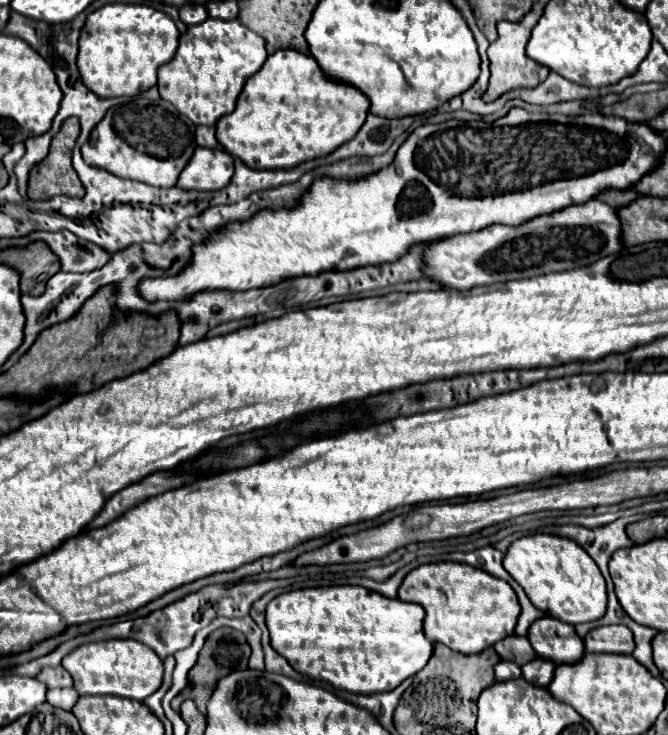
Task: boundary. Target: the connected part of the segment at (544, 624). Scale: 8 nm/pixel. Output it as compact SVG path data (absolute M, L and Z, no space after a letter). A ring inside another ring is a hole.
M541 617L529 627L529 641L539 657L547 657L557 665L563 661L579 661L585 655L583 639L575 633L573 625L567 625L553 617ZM577 655L577 657L559 657Z

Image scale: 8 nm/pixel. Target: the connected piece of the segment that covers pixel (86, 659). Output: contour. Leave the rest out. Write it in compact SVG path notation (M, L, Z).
M109 639L87 643L63 657L61 665L71 673L79 695L117 695L143 701L155 693L163 681L163 661L147 645L131 639Z

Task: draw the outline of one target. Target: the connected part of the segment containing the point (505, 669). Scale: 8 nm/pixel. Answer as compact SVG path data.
M501 661L495 665L495 677L497 681L505 681L505 679L515 679L521 675L519 665L515 665L513 661Z

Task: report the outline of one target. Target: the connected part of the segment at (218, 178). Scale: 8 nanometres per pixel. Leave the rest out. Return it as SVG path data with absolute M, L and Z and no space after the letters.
M197 147L187 169L179 175L177 187L197 191L217 191L231 181L233 157L223 149Z

